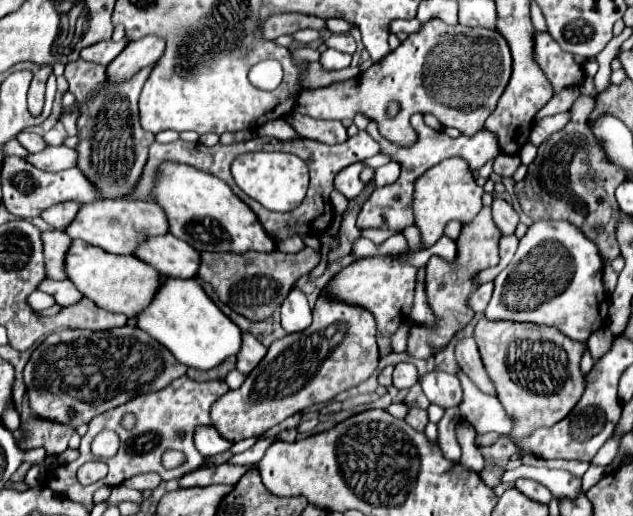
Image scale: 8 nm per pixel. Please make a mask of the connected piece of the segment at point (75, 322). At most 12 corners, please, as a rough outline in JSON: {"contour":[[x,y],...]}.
{"contour":[[85,297],[63,307],[57,327],[107,331],[125,315],[109,313]]}

